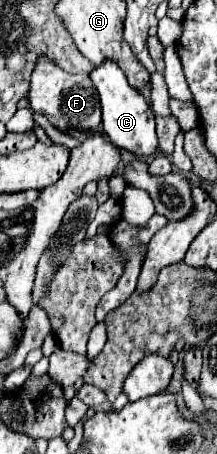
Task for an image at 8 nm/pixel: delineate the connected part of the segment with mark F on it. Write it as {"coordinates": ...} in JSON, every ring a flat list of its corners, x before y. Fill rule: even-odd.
{"coordinates":[[38,57,38,63,32,73,32,85,28,93,32,111,42,113,54,127,60,129,96,129,100,125,100,105,98,93,94,91,88,75,70,75,48,57]]}

